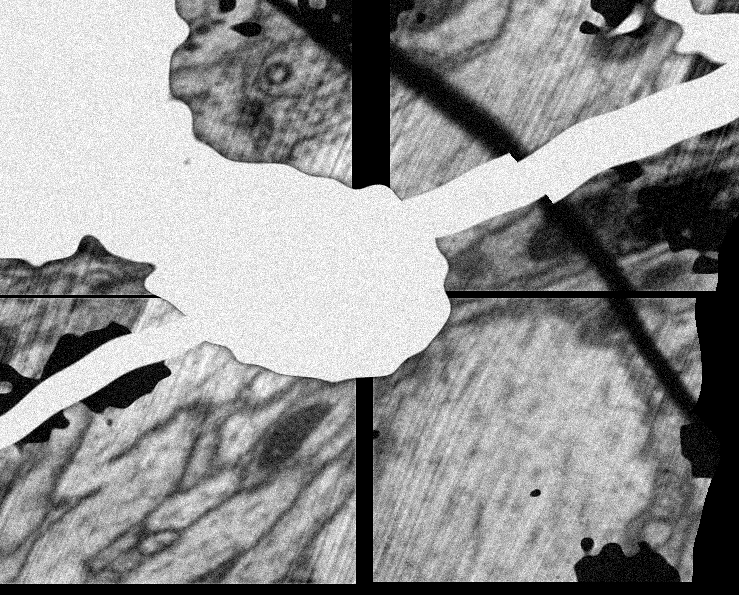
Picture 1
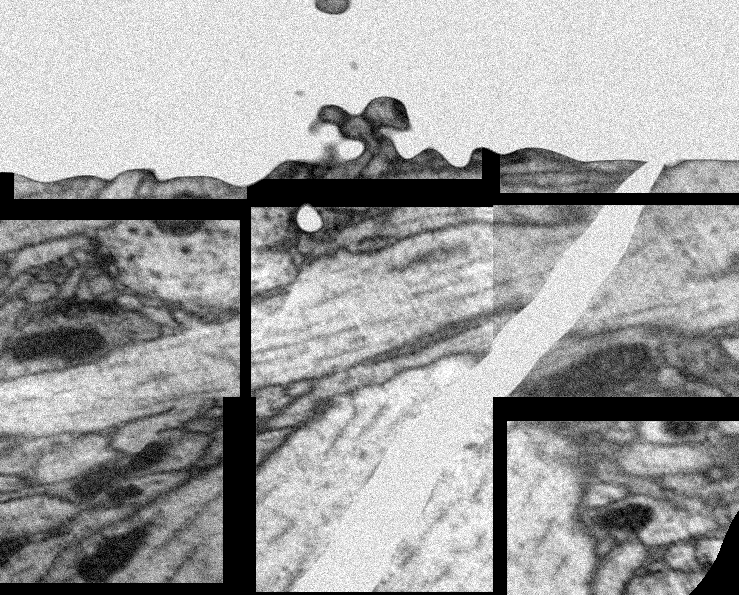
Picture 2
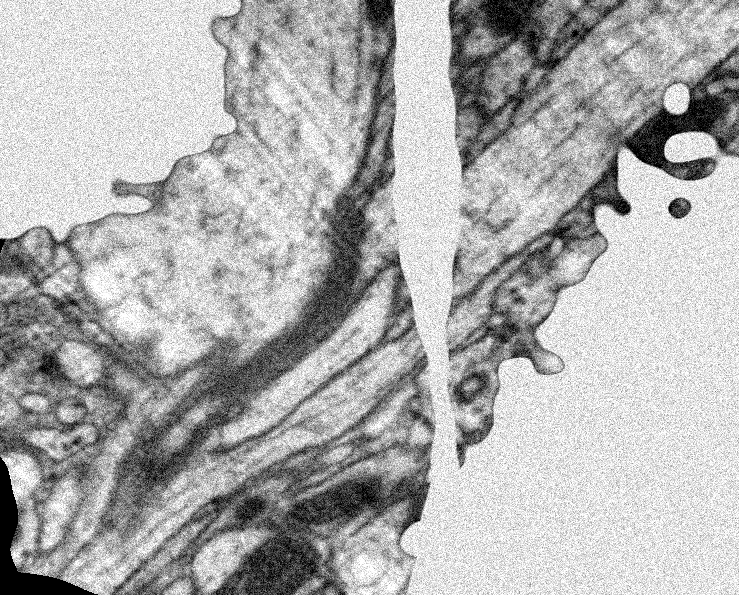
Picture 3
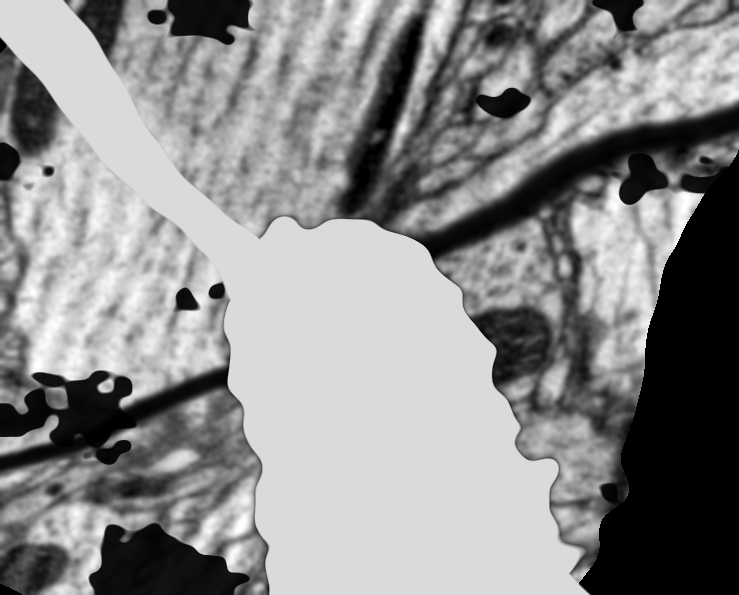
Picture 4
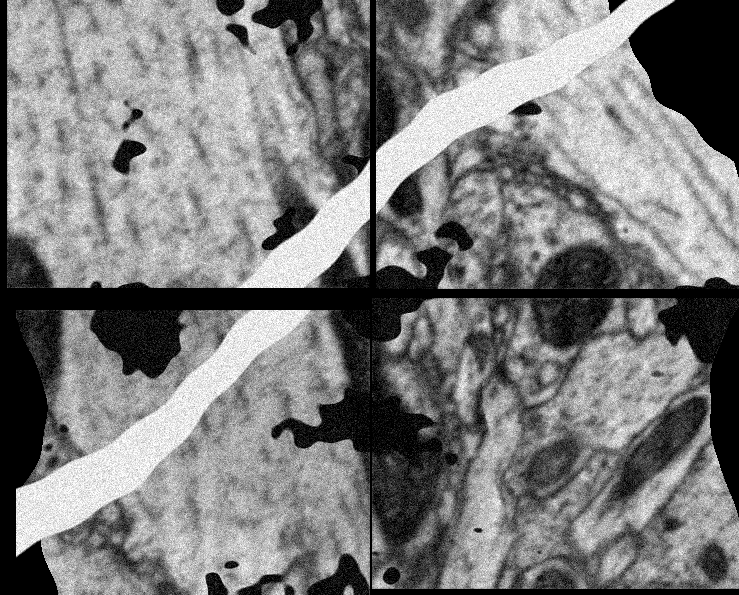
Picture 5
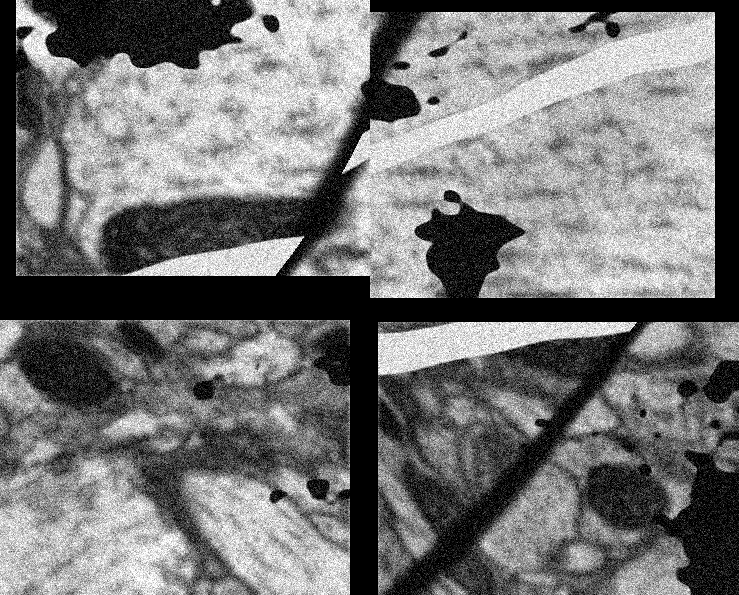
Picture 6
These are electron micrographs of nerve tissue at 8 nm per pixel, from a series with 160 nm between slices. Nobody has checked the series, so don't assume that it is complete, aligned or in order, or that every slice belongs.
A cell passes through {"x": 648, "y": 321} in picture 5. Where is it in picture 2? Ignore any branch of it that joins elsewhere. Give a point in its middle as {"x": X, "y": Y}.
{"x": 120, "y": 187}

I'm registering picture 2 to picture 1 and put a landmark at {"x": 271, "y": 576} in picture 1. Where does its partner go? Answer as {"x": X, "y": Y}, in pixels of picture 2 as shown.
{"x": 81, "y": 540}

